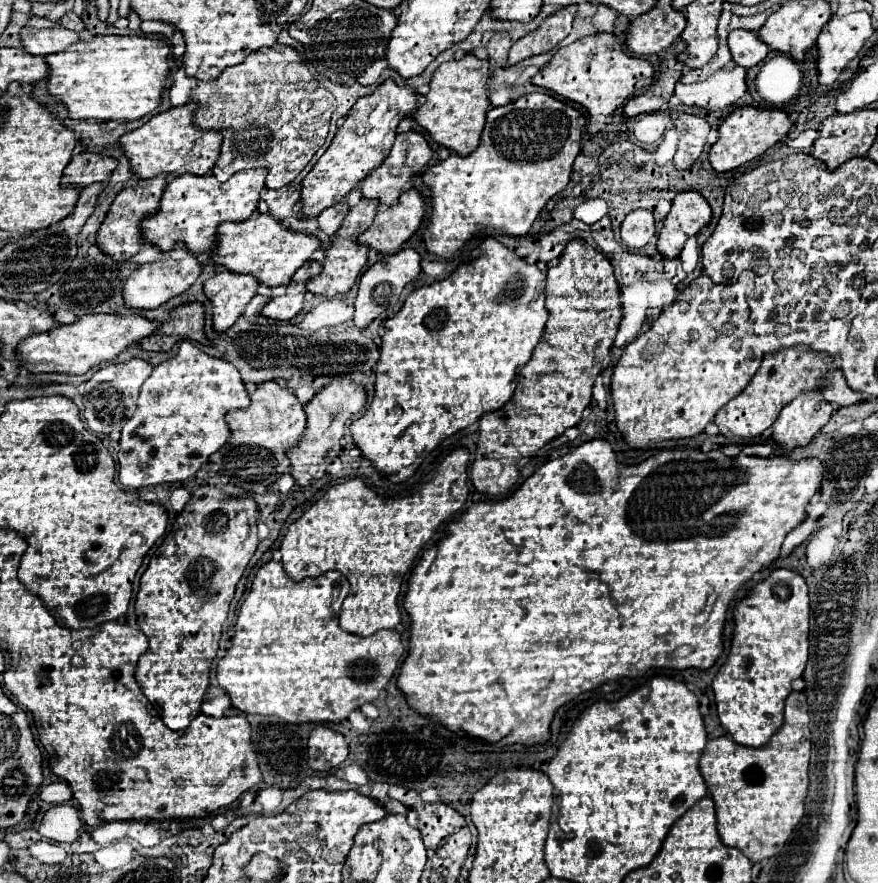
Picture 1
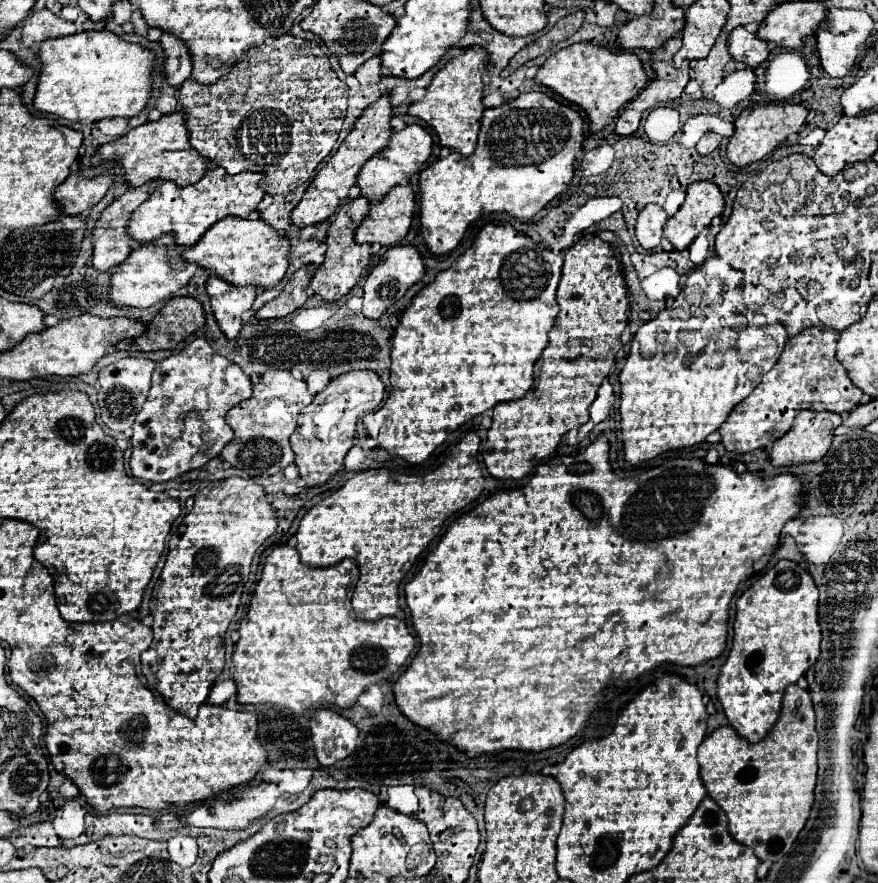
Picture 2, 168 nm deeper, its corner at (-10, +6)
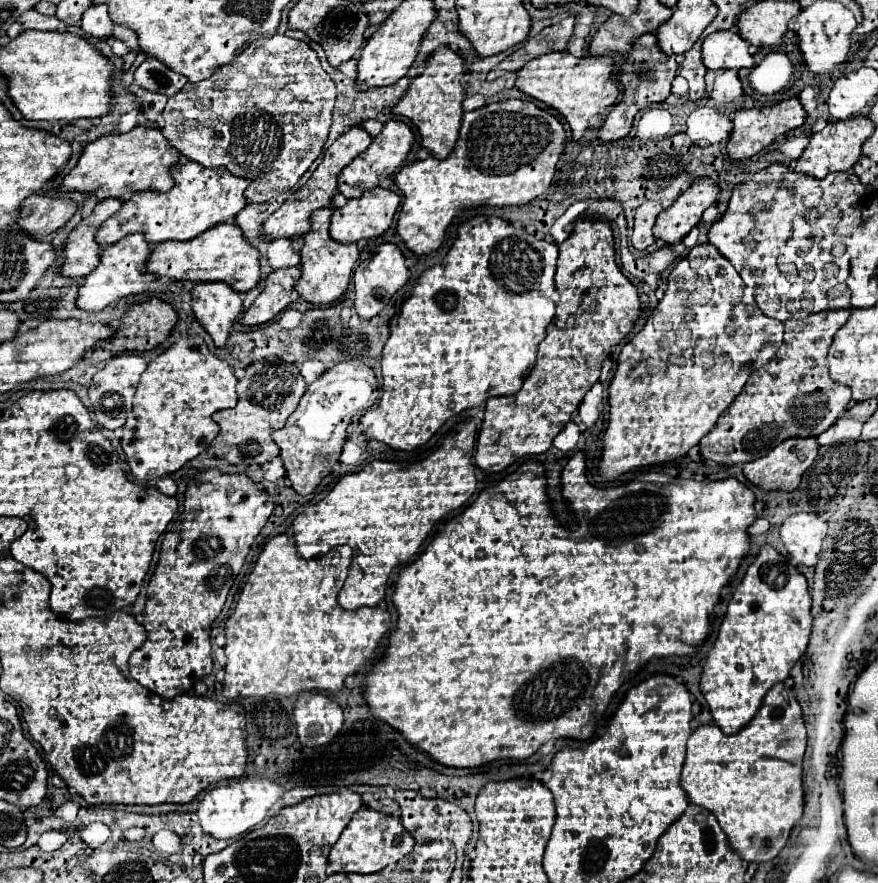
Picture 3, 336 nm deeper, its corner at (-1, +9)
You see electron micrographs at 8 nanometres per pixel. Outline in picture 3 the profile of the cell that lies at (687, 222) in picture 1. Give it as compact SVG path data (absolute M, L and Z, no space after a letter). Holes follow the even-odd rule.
M696 178L692 186L682 192L676 202L662 210L656 224L654 236L664 240L666 244L678 244L682 238L700 222L702 212L716 204L718 186L710 178Z

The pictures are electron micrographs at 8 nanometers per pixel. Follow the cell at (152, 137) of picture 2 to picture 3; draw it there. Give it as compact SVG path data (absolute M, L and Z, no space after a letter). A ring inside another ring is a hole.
M136 126L126 134L118 136L104 136L96 142L90 142L76 168L62 180L60 190L62 192L86 192L98 200L106 198L128 198L136 192L144 190L156 190L156 192L168 192L174 186L174 178L170 174L170 168L180 160L180 152L168 144L168 140L162 136L158 128L142 128Z

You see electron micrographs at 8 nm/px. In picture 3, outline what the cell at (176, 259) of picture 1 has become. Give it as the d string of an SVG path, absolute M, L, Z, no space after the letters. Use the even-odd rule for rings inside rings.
M132 234L132 236L116 242L114 246L106 246L100 254L100 264L96 266L96 270L82 280L82 284L78 288L76 306L80 310L96 312L96 310L104 310L112 302L118 302L120 298L146 292L150 288L150 284L156 280L152 274L144 272L150 252L152 252L152 246L144 240L142 234Z

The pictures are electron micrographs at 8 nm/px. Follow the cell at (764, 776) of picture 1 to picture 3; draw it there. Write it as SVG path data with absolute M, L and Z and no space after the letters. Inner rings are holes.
M774 684L756 716L736 734L722 734L716 724L700 726L688 738L686 762L680 778L680 786L686 792L688 800L696 806L710 810L720 828L724 830L728 844L734 852L740 854L746 862L768 862L780 854L786 846L788 836L796 820L800 820L804 810L804 790L802 790L802 756L806 748L806 728L802 720L800 704L792 688Z

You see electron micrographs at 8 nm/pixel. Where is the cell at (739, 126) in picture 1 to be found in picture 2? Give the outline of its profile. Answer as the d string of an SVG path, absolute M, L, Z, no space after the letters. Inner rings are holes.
M753 103L753 105L749 105L737 117L735 133L727 143L729 161L733 165L737 165L737 167L745 167L745 165L753 163L753 161L763 159L767 153L777 149L791 133L797 133L803 127L805 119L807 119L807 113L805 113L803 105L795 105L795 103L787 103L787 105Z

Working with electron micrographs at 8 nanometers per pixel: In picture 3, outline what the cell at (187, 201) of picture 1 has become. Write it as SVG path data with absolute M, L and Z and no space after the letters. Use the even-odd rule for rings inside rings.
M178 162L172 166L174 186L168 192L136 192L122 208L112 214L96 232L100 248L120 242L130 234L144 234L146 242L156 244L164 240L192 240L208 228L234 218L244 206L244 190L248 188L246 178L236 178L224 168L206 168L198 162Z

